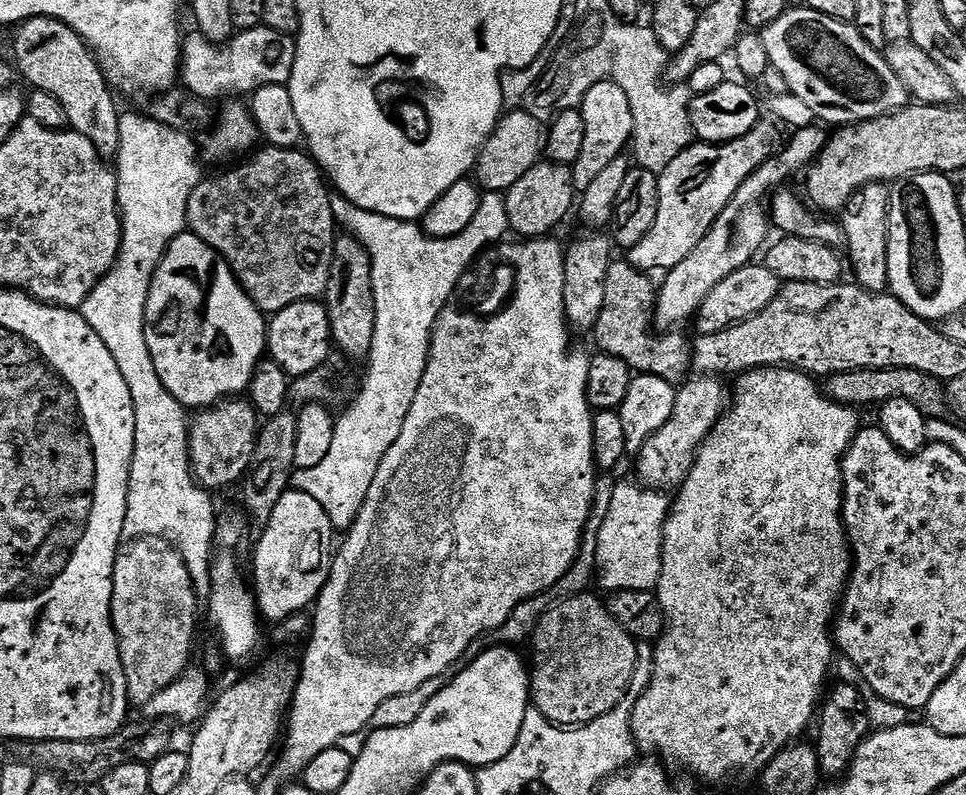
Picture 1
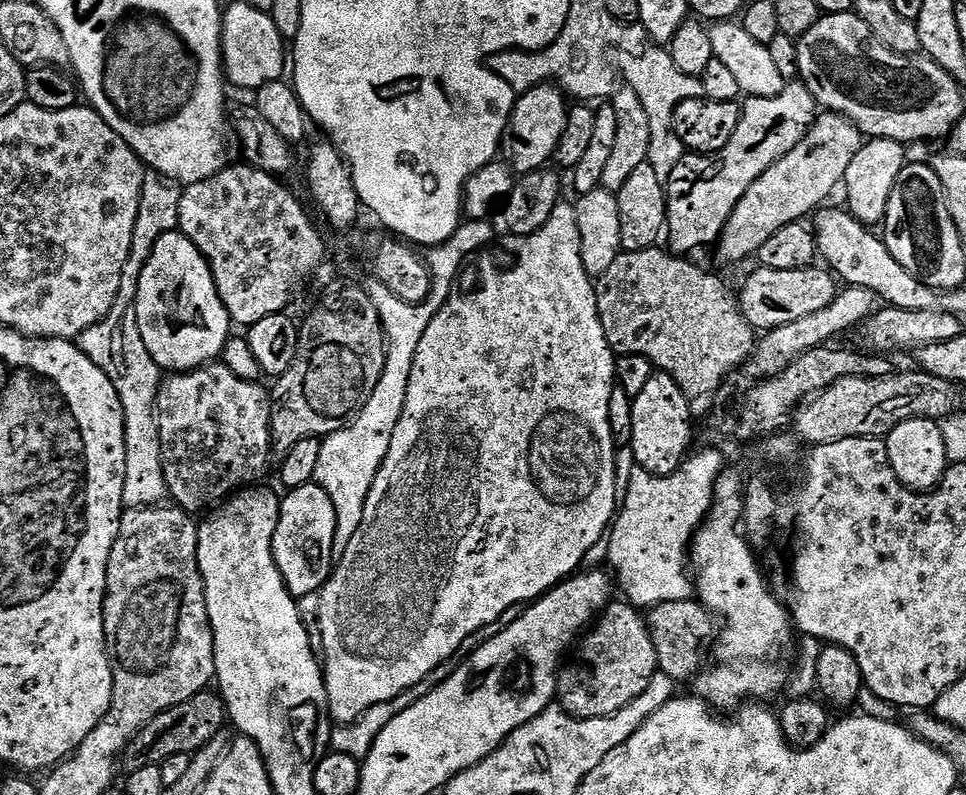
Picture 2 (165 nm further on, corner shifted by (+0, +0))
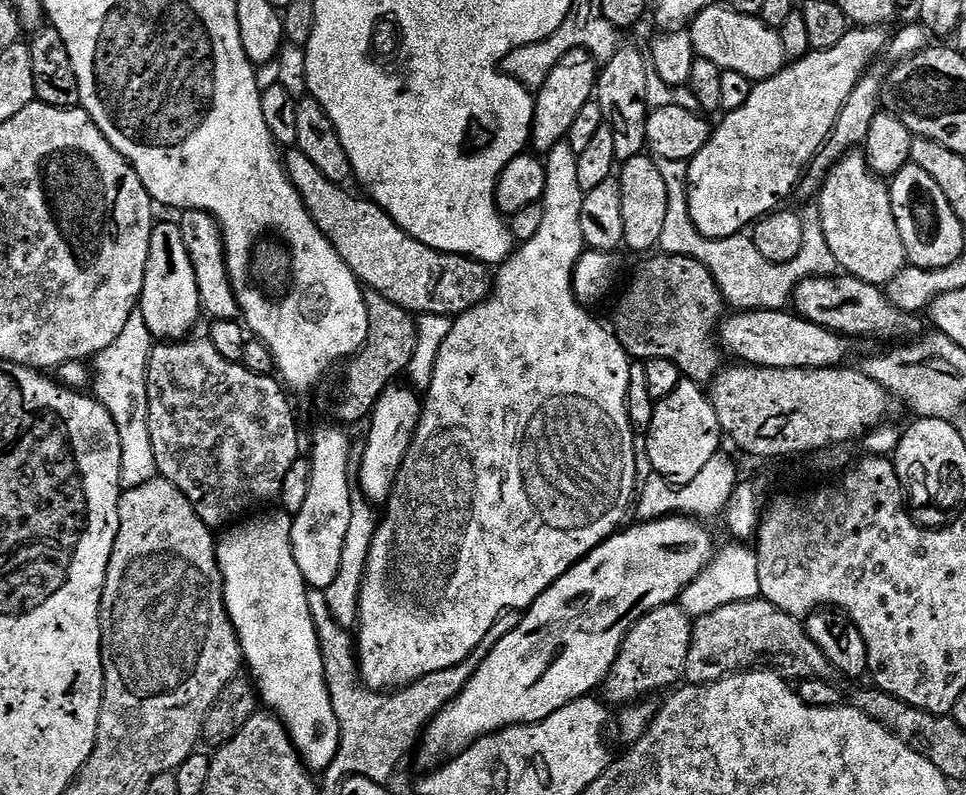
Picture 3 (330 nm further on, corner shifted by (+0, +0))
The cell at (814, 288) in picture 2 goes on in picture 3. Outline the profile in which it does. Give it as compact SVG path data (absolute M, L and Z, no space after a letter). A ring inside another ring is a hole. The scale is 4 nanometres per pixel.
M847 274L810 277L802 281L795 291L794 308L805 320L849 338L900 336L903 332L912 332L916 328L915 315L899 312L879 287Z

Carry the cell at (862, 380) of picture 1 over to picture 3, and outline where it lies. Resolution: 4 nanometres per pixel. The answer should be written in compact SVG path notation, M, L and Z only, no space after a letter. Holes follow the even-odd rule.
M656 255L648 258L653 260L646 261L625 286L612 312L611 331L633 361L669 359L695 384L711 385L722 367L718 329L726 316L724 295L702 262L690 257Z

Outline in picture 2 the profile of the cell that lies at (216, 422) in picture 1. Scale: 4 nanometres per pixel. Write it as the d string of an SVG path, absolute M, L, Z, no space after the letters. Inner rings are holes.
M213 362L204 365L203 368L193 368L190 372L178 372L168 374L161 379L160 393L156 396L156 425L160 428L160 445L162 446L162 466L164 477L168 487L168 496L173 500L175 507L183 508L189 514L207 513L224 503L233 494L253 486L259 485L260 480L268 472L268 463L274 457L274 441L272 438L272 405L273 397L263 388L263 383L244 381L242 378L231 372L223 362Z

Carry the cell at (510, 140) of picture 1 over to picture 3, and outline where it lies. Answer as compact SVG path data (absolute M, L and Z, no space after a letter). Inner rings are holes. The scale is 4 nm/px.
M581 48L570 50L570 54L563 56L558 66L550 70L546 82L534 96L536 109L530 144L537 153L547 154L567 141L568 131L574 126L574 120L578 118L578 114L582 114L582 106L586 106L586 102L593 99L597 75L598 62Z

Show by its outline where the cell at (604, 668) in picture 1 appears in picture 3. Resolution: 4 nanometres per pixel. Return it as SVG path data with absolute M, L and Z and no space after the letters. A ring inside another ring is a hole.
M679 603L663 604L650 610L650 614L646 614L637 624L632 625L632 629L629 630L622 642L618 658L614 662L614 666L610 666L610 674L602 685L602 693L604 692L605 696L603 699L609 705L627 706L633 702L643 701L650 697L648 695L651 692L656 692L659 688L669 687L668 689L671 689L685 679L684 671L686 670L686 658L690 654L690 638L694 620L693 617L688 617L680 607Z

